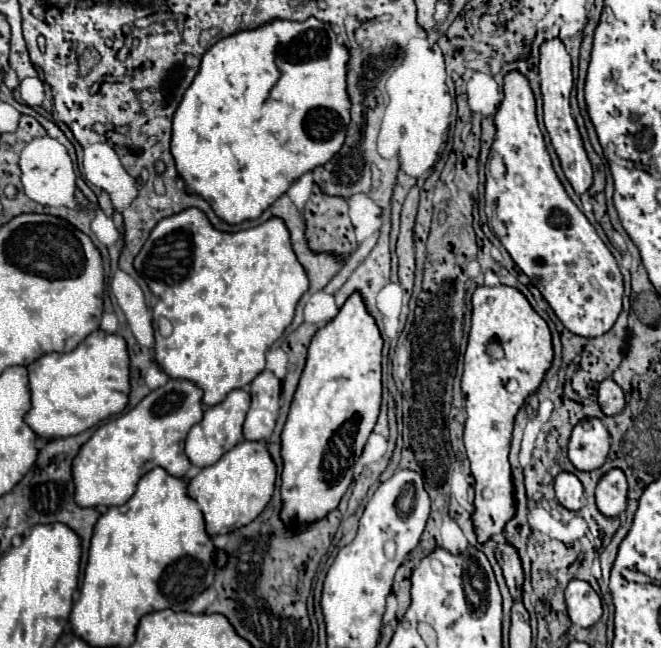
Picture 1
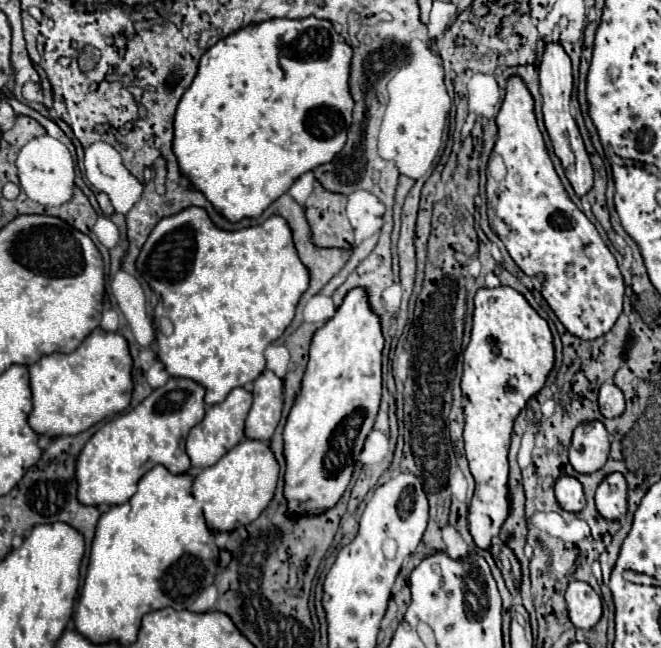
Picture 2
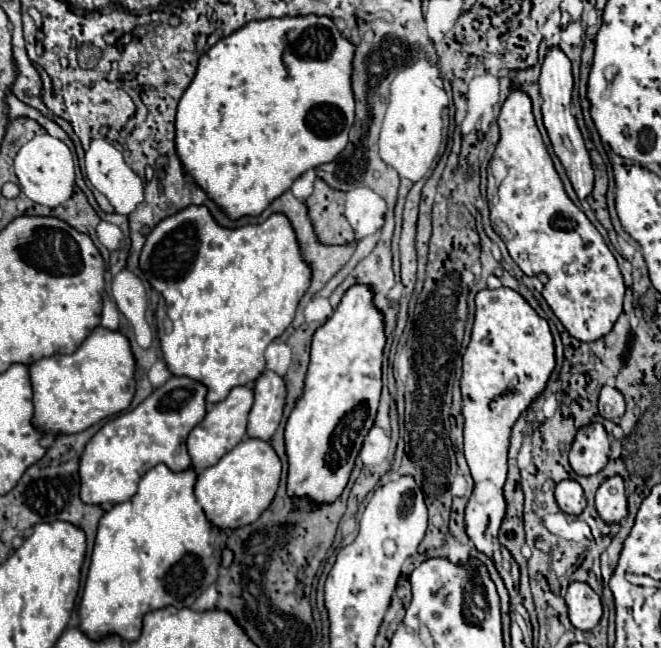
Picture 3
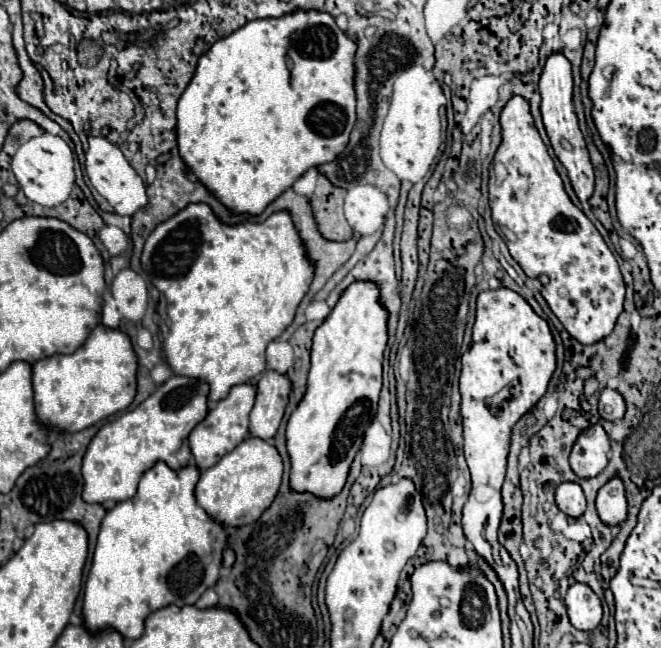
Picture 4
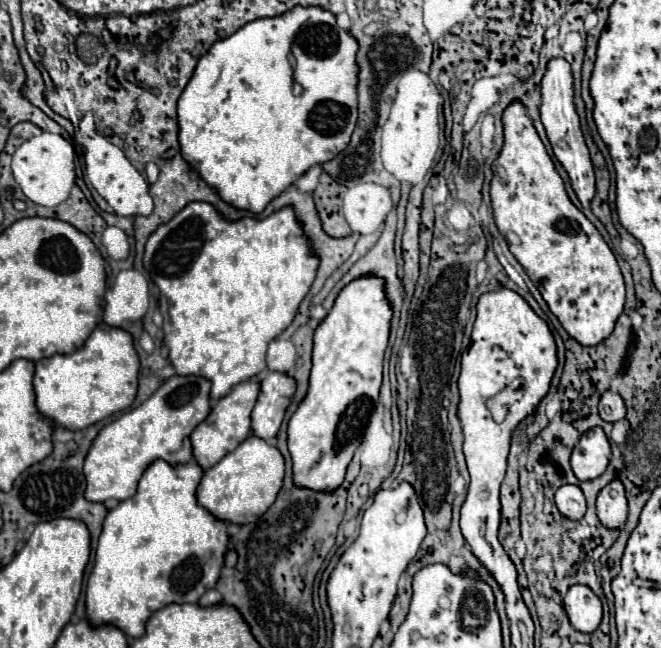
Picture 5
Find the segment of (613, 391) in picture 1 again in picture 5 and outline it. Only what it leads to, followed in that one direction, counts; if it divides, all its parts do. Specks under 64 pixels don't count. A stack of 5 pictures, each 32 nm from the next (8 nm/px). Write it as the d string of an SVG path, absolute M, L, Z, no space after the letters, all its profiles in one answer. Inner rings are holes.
M610 390L602 394L598 408L600 408L600 418L606 422L618 422L618 420L624 420L626 416L624 400L620 398L620 394L614 394Z

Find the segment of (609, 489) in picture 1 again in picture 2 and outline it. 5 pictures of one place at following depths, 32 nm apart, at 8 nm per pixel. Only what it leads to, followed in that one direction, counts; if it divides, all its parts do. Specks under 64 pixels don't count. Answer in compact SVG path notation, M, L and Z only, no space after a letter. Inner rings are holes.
M614 472L596 490L596 508L606 520L620 520L626 514L626 480Z

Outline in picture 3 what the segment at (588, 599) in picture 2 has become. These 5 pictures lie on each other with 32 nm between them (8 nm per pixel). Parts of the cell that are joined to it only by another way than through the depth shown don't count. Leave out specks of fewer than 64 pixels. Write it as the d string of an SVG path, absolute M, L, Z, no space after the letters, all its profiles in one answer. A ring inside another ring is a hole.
M584 582L570 584L566 592L566 606L570 622L578 630L592 630L602 618L602 600Z

